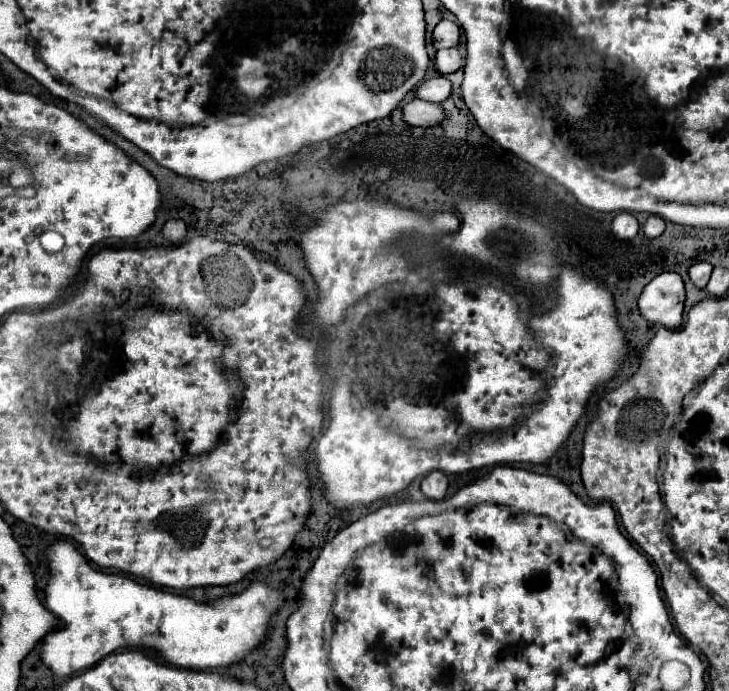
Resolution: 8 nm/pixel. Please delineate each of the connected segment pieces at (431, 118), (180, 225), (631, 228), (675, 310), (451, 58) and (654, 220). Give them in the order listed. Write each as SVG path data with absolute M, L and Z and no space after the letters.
M412 100L404 106L404 120L410 126L436 126L444 120L444 108L436 102L426 100Z
M168 220L166 224L164 224L164 228L162 228L162 234L164 234L164 238L168 240L168 242L172 242L172 244L178 244L178 242L182 242L182 238L184 238L184 234L186 234L186 224L184 224L184 220Z
M620 212L620 214L616 214L614 220L612 220L612 232L614 232L614 236L620 238L620 240L634 238L634 236L638 234L638 228L640 228L638 220L636 220L632 214L628 214L628 212Z
M676 272L658 274L640 294L640 312L646 320L678 328L682 324L684 310L684 282Z
M448 48L448 50L438 50L436 54L436 68L440 74L452 74L462 66L462 58L458 54L456 48Z
M650 216L650 218L644 222L644 234L646 234L648 238L656 238L656 236L660 236L660 234L664 232L664 226L666 226L666 222L664 222L662 218Z

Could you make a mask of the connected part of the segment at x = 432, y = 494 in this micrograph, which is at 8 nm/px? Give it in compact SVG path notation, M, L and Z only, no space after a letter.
M430 472L422 478L422 492L430 500L442 500L448 490L448 480L442 472Z

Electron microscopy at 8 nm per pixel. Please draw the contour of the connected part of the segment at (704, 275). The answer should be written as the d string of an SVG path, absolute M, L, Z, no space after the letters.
M696 262L690 268L690 280L694 282L696 288L706 288L706 284L710 280L710 274L712 274L712 266L708 262Z

